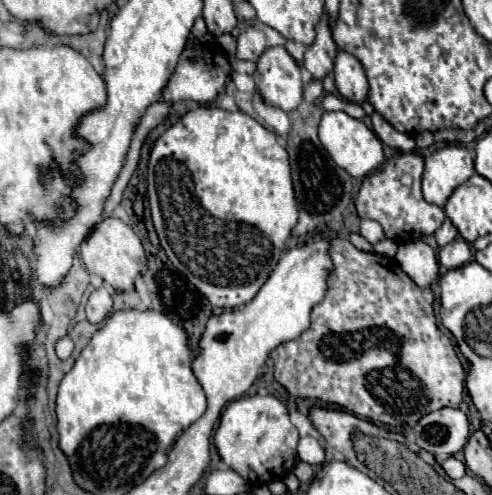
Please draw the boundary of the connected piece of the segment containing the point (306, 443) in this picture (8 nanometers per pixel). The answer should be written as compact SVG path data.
M312 436L300 438L296 452L298 452L298 458L300 458L300 460L304 460L304 462L308 462L308 464L312 464L312 466L318 466L318 464L324 462L324 448L322 448L320 442L318 442L316 438L312 438Z

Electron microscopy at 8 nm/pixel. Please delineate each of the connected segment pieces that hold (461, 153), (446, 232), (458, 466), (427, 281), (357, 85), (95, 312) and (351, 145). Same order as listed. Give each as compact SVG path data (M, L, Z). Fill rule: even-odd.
M444 146L426 154L422 192L426 202L444 206L460 184L474 174L472 152L464 146Z
M446 218L446 220L444 220L444 224L440 226L440 230L436 232L436 242L438 242L438 246L446 246L448 242L456 240L456 236L458 236L456 226Z
M454 456L448 458L448 460L444 460L444 462L442 462L442 468L444 468L444 472L446 472L450 478L462 478L462 476L466 474L466 466L464 466L460 460L456 460Z
M408 240L398 246L396 262L422 288L430 286L438 276L438 260L434 250L422 240Z
M338 52L334 60L334 82L342 98L350 102L364 102L368 96L368 80L360 60L348 52Z
M102 286L102 288L96 288L90 298L88 298L88 304L86 304L86 316L90 322L102 322L108 312L112 310L112 296L110 292Z
M324 112L320 122L320 142L332 156L332 160L344 168L352 178L366 178L374 170L378 170L384 164L384 148L380 138L362 122L346 112Z

